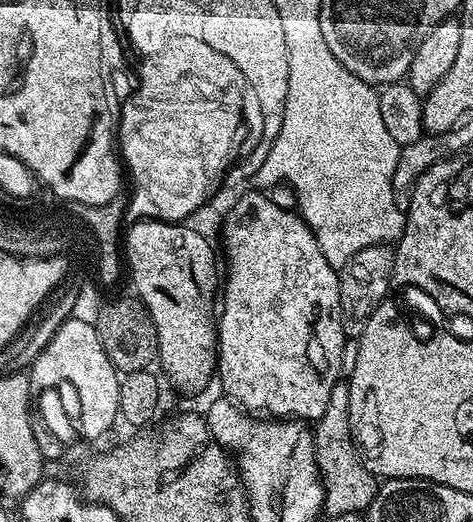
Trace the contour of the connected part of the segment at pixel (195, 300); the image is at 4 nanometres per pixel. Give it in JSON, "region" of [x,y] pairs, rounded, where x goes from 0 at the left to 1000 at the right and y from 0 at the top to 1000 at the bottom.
{"region":[[[290,420],[279,425],[281,433],[271,439],[260,454],[260,485],[273,490],[273,523],[281,529],[281,546],[290,552],[288,567],[311,588],[319,611],[328,619],[332,636],[332,672],[336,678],[336,699],[349,705],[353,720],[362,722],[391,753],[416,753],[423,745],[433,745],[442,738],[442,728],[452,728],[459,711],[459,634],[455,628],[455,584],[450,592],[450,559],[459,554],[459,515],[450,510],[450,477],[446,462],[429,450],[416,450],[400,443],[391,429],[368,427],[364,423],[319,423],[313,420]]]}

